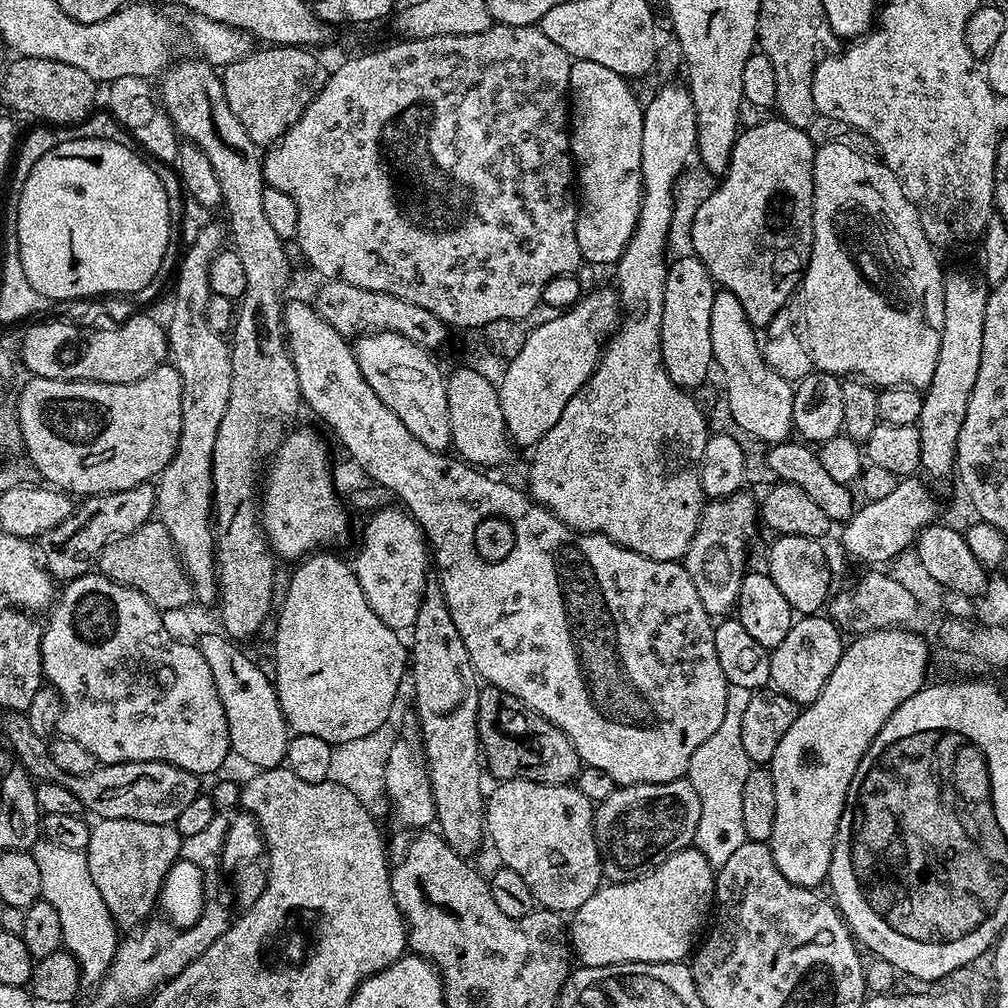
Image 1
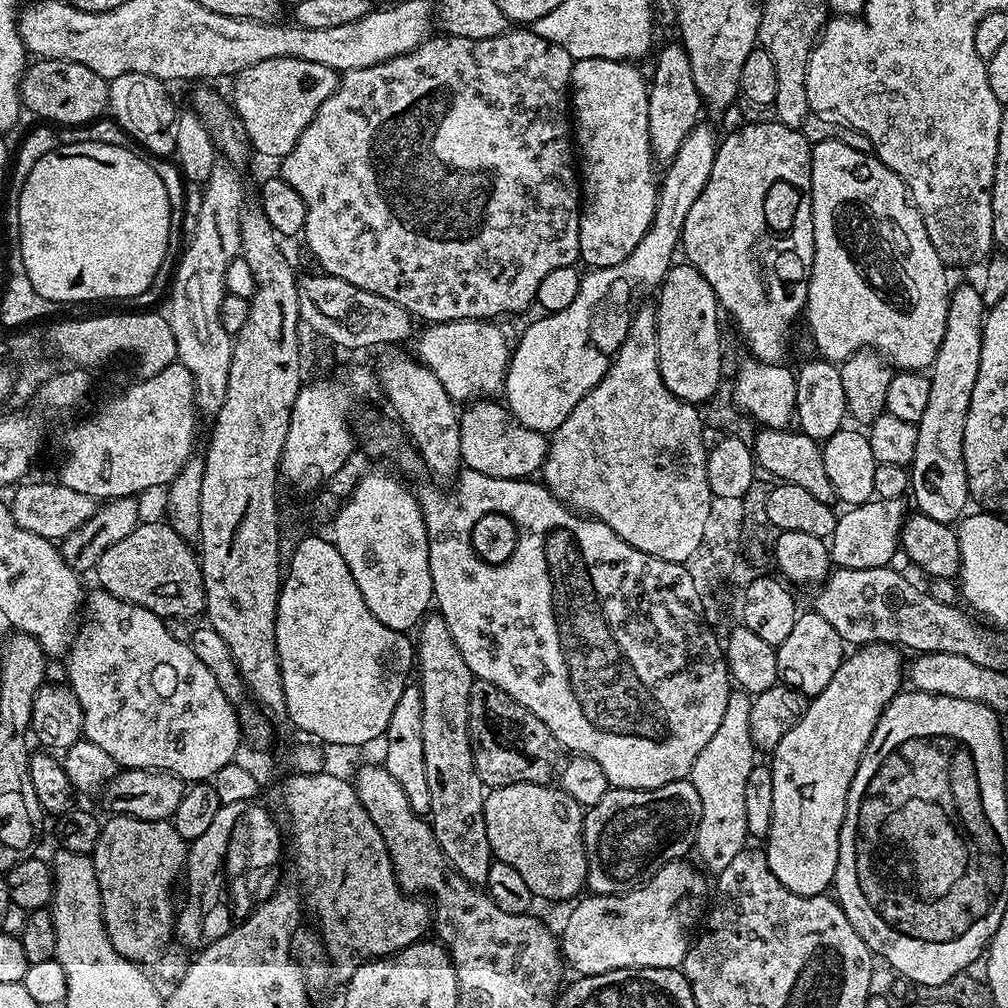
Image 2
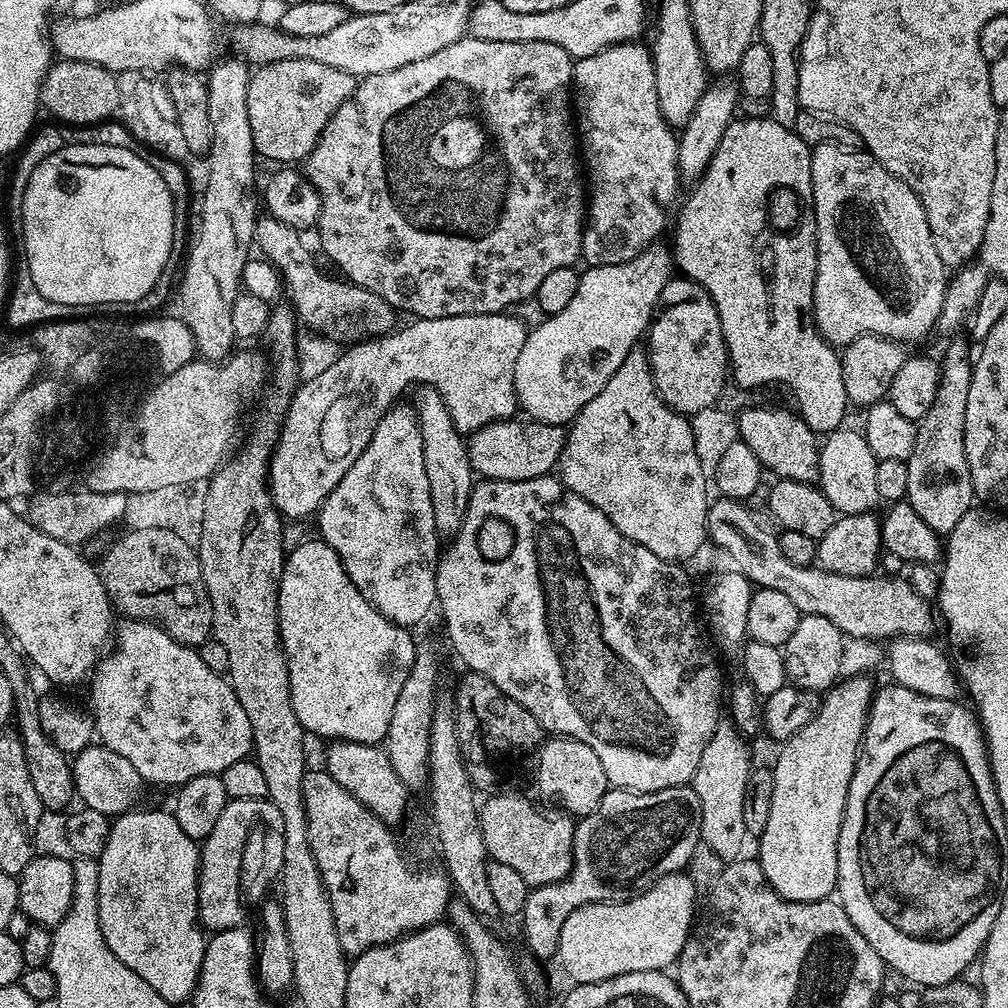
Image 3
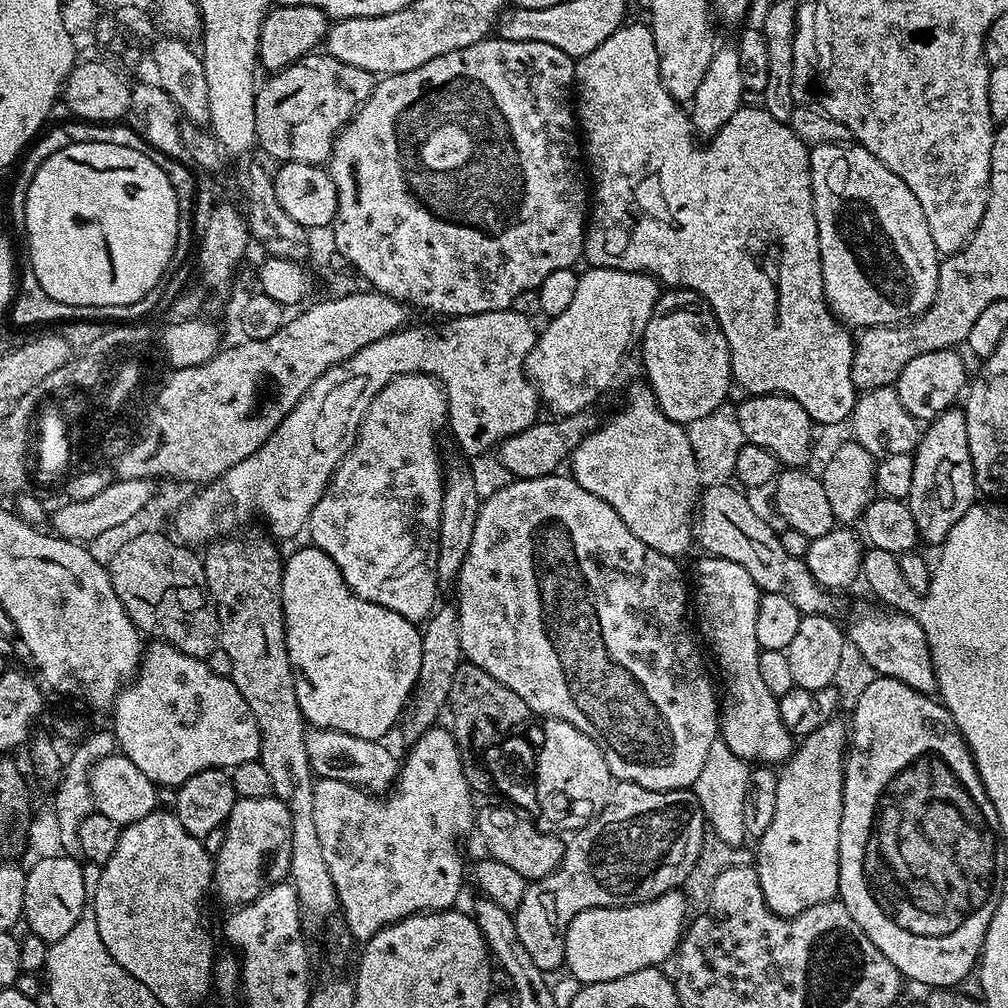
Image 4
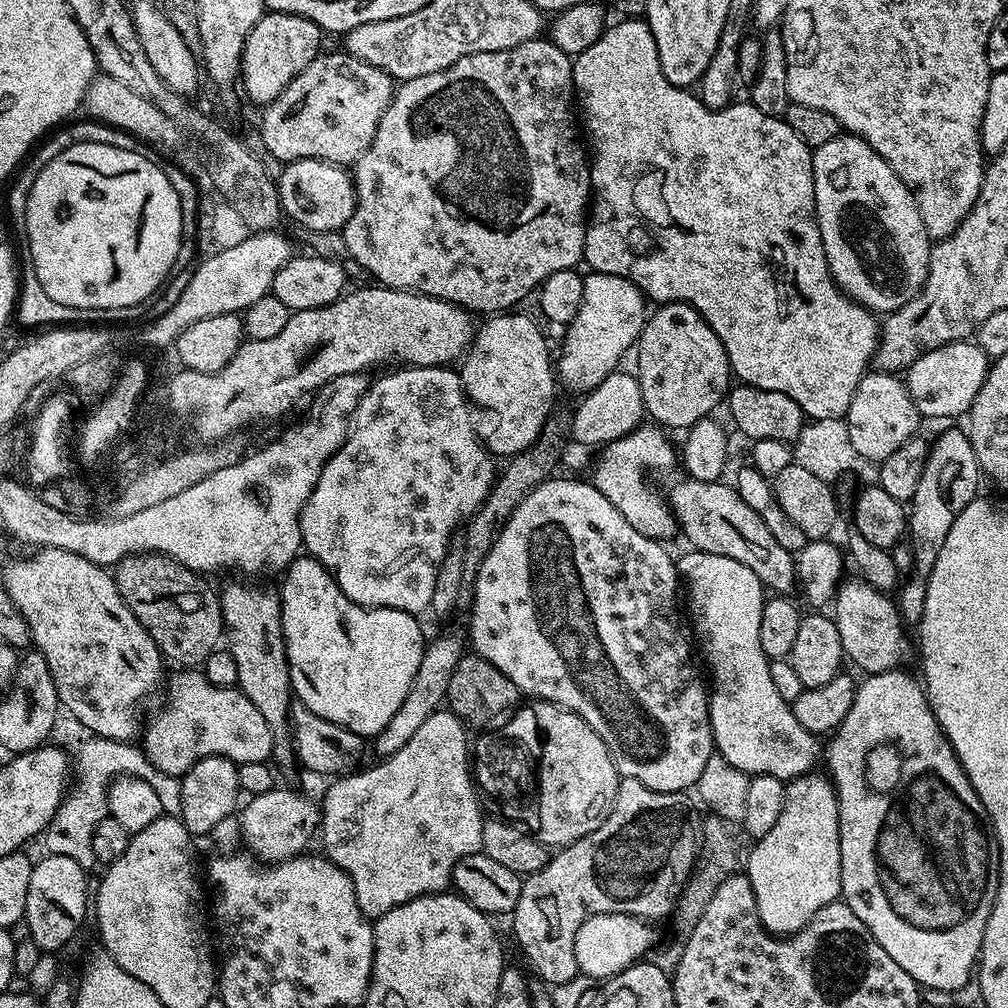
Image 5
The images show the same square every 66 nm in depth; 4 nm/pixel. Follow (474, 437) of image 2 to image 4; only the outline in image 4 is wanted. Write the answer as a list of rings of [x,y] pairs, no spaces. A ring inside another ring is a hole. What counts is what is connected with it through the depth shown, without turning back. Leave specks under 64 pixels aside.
[[[585,410],[575,412],[569,416],[552,418],[549,424],[537,422],[516,436],[506,438],[498,445],[500,464],[509,472],[509,477],[517,480],[529,480],[539,476],[550,476],[557,471],[560,463],[567,461],[573,450],[580,445],[582,438],[586,438],[597,428],[595,411]]]

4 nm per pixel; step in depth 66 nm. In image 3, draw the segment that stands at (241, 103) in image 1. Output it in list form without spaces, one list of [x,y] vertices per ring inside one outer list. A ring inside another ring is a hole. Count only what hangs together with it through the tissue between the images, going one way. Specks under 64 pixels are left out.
[[[306,58],[259,65],[249,75],[246,111],[250,114],[250,134],[254,134],[257,157],[292,166],[307,160],[332,115],[354,94],[357,77]]]

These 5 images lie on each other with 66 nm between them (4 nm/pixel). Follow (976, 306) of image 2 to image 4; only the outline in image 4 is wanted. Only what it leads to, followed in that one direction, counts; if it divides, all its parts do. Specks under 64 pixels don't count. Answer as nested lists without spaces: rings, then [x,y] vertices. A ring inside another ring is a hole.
[[[960,406],[947,408],[942,414],[927,421],[920,441],[912,456],[914,479],[910,482],[907,498],[914,526],[923,543],[943,545],[946,523],[962,518],[966,510],[977,503],[978,489],[974,478],[974,462],[970,462],[970,438],[966,438],[966,418]]]

